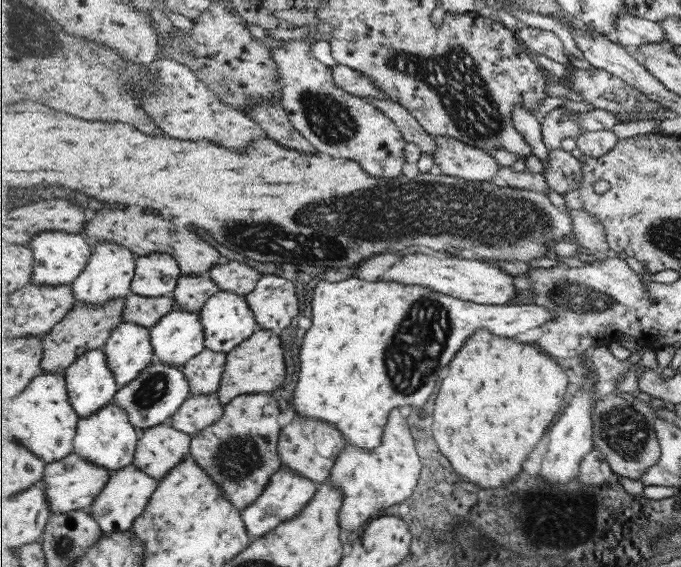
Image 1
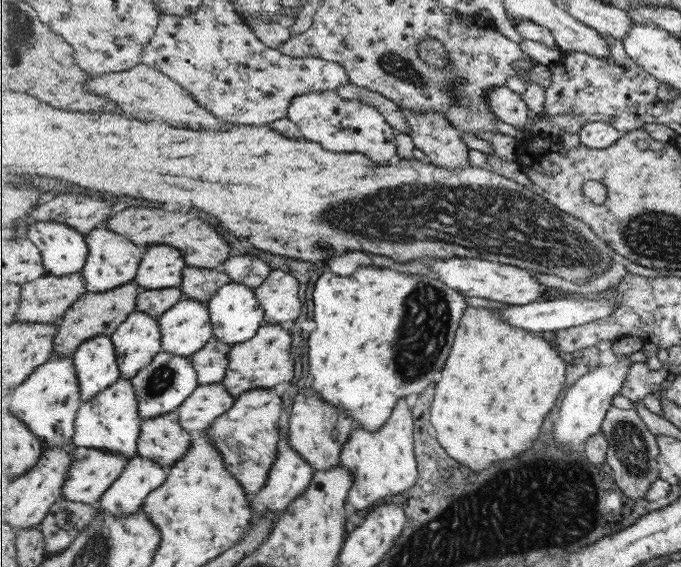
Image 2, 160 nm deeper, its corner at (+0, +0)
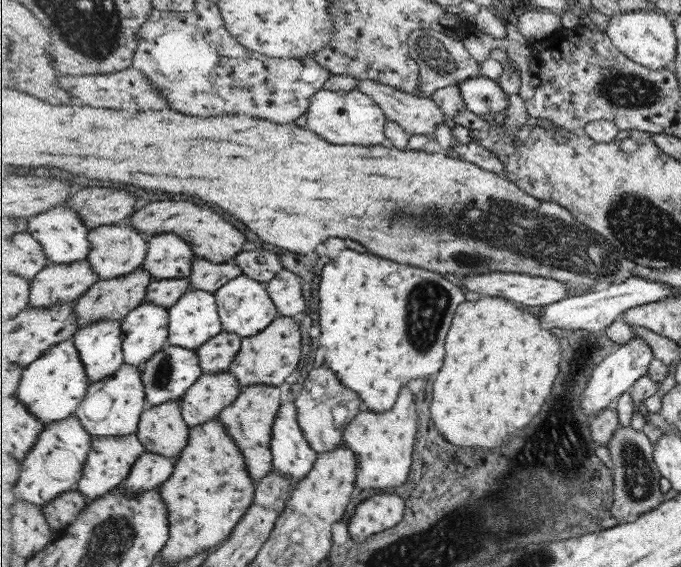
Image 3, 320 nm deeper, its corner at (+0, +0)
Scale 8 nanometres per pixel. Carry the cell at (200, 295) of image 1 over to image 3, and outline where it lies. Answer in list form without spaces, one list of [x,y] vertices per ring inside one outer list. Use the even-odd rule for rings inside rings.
[[[196,256],[190,276],[191,289],[203,289],[215,293],[243,273],[243,269],[233,261],[216,263]]]

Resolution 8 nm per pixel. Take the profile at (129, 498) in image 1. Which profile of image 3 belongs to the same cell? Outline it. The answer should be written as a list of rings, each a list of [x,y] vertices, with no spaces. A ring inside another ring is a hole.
[[[143,454],[134,464],[123,486],[134,495],[161,487],[164,482],[170,480],[176,463],[174,458],[167,458],[161,454]]]

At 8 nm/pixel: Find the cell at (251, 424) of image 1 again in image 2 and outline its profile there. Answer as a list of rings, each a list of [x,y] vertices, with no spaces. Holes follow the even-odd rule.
[[[255,389],[241,394],[236,399],[234,406],[211,425],[207,435],[209,435],[215,444],[215,448],[221,452],[223,460],[226,460],[228,469],[235,474],[242,482],[247,493],[257,493],[267,484],[270,477],[271,467],[278,457],[278,448],[280,439],[279,420],[281,420],[281,410],[283,410],[283,400],[281,396],[272,389]]]

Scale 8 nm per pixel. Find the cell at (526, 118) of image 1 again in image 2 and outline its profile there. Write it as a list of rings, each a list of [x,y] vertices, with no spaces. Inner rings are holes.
[[[507,85],[493,87],[486,94],[486,102],[496,118],[513,126],[525,126],[529,114],[527,102]]]

